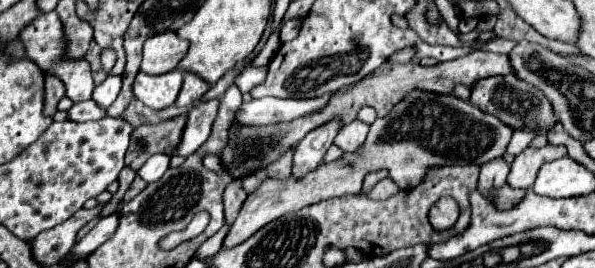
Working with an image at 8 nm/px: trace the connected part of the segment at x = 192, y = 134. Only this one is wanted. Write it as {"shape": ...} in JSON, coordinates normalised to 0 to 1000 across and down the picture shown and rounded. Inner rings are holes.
{"shape":[[[368,369],[334,384],[328,407],[321,407],[314,429],[304,526],[301,541],[294,541],[294,556],[284,578],[304,578],[304,586],[324,578],[351,519],[355,466],[365,437],[365,407],[368,407]]]}

